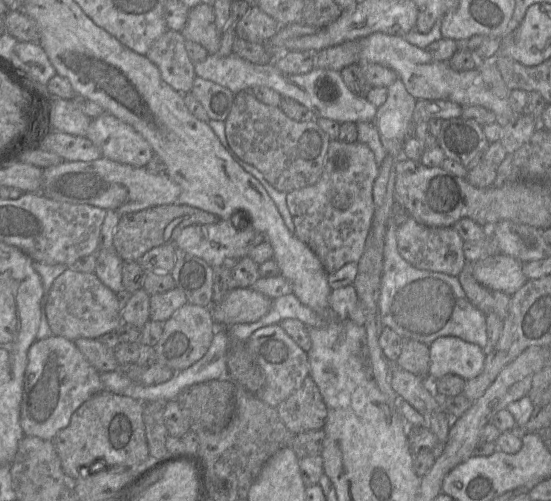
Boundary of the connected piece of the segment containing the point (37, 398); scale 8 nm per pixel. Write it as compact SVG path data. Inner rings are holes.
M55 335L36 340L28 350L23 379L20 424L24 435L52 440L58 431L67 427L73 412L101 390L100 373L73 341Z

